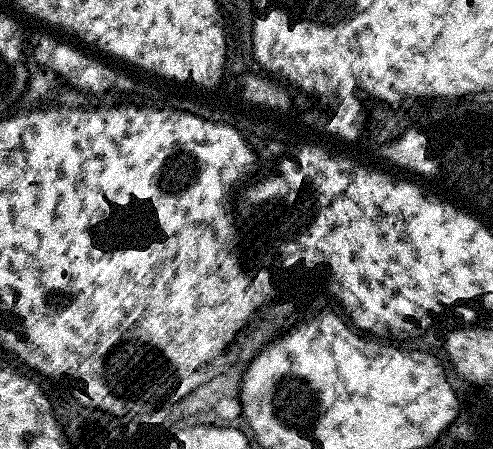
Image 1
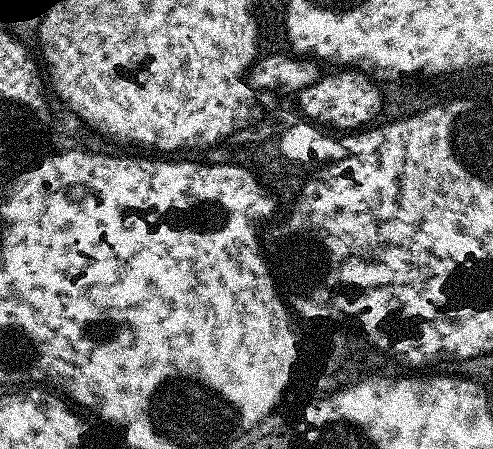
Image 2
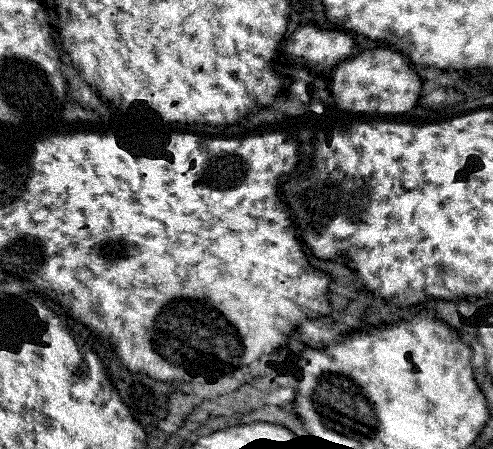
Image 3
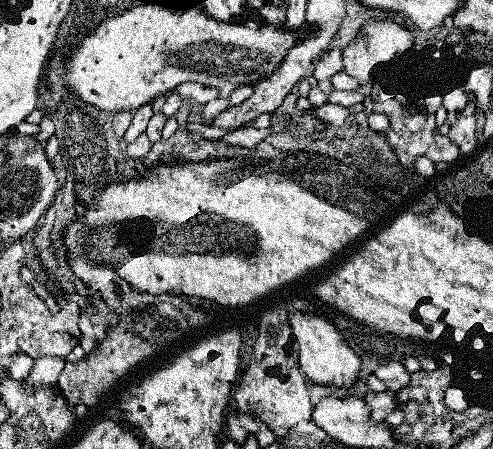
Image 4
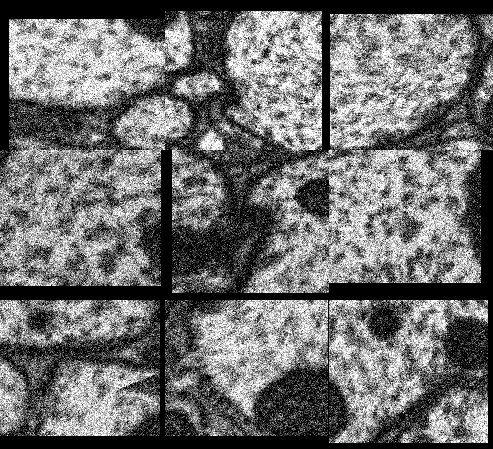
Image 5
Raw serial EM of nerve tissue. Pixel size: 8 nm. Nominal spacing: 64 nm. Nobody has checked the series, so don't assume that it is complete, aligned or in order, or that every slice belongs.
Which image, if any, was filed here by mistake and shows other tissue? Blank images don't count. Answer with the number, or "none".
4

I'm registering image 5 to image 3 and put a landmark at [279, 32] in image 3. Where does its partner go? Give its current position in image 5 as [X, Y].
[235, 78]

